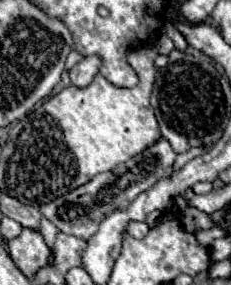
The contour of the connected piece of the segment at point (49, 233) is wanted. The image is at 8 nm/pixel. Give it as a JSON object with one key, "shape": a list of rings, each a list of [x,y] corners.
{"shape":[[[42,219],[42,223],[40,223],[40,231],[42,231],[42,237],[44,237],[48,249],[50,249],[50,259],[48,259],[48,263],[50,263],[52,257],[54,257],[54,249],[52,249],[52,245],[54,245],[54,239],[56,239],[56,235],[58,235],[58,229],[56,229],[50,221]]]}

